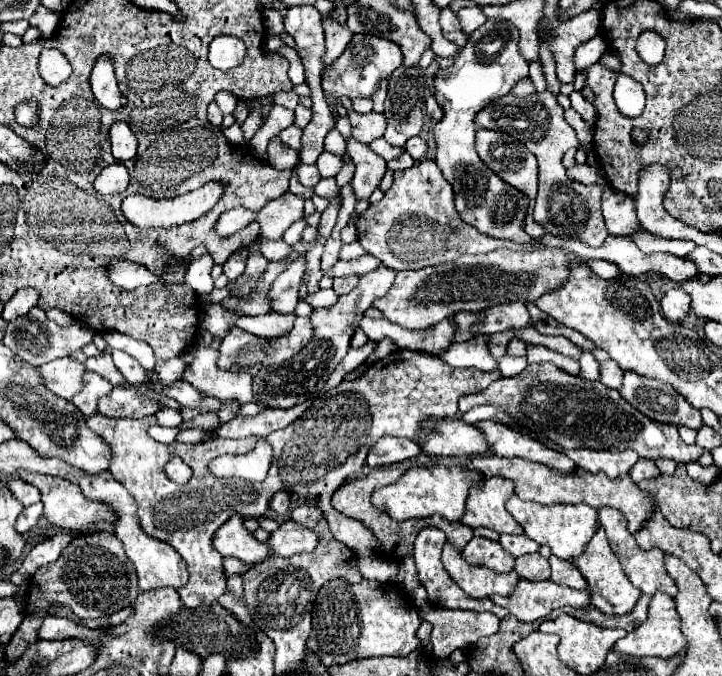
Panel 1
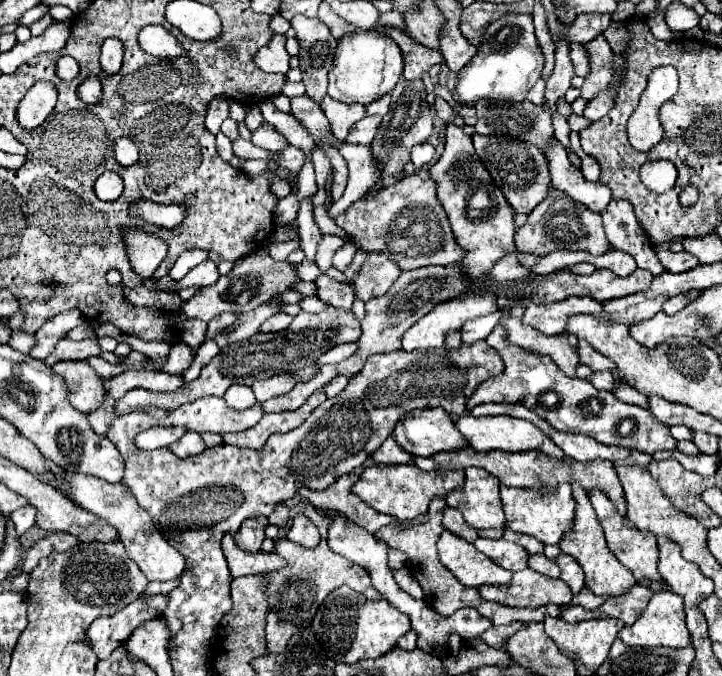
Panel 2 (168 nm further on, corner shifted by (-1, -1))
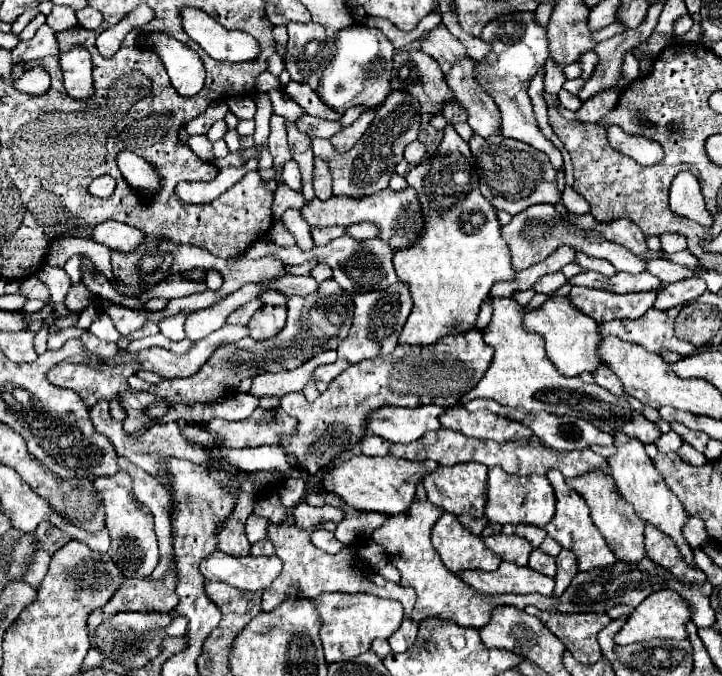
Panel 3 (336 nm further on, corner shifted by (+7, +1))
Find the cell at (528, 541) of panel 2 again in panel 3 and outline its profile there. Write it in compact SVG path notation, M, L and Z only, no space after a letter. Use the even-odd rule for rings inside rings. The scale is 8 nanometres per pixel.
M508 524L502 528L504 534L518 534L526 540L532 542L534 548L540 546L540 542L546 538L546 530L544 528L538 528L538 526L516 526L516 524Z

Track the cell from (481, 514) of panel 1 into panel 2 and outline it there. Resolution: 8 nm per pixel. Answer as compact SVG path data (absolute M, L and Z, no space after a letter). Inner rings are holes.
M468 468L464 486L446 498L450 508L462 512L472 528L506 528L500 500L500 480L482 468Z

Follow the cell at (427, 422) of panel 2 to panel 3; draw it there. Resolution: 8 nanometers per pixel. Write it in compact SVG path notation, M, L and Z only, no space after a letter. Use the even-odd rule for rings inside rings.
M436 404L418 406L418 408L400 408L400 406L382 406L366 418L366 430L382 436L388 442L410 444L418 440L424 432L438 430L438 416L442 408Z

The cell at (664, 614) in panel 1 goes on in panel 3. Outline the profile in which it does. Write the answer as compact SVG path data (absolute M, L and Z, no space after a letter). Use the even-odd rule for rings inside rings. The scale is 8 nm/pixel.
M674 590L654 592L646 600L642 600L642 604L630 614L628 622L622 626L622 630L616 636L616 644L634 644L634 642L644 642L652 638L684 640L688 638L686 624L690 618L692 618L692 608L688 606L688 602L680 598L680 594L676 594Z

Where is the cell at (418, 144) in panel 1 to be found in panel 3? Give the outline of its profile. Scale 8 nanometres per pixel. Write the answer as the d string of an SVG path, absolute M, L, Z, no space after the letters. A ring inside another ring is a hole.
M414 140L412 144L406 146L406 152L404 152L404 158L410 162L410 164L420 164L422 158L424 158L426 150L424 150L424 144L420 140Z

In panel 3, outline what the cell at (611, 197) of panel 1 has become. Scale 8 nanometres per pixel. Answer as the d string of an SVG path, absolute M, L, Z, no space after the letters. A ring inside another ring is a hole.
M648 262L648 272L658 276L662 282L670 284L670 282L678 282L690 276L696 276L698 268L688 268L688 266L680 266L674 262Z

